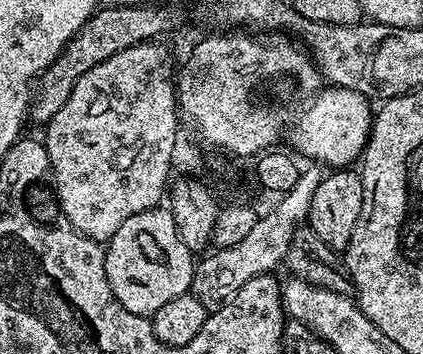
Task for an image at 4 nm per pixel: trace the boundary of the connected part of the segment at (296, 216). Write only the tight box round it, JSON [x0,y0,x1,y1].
[194,165,322,313]

